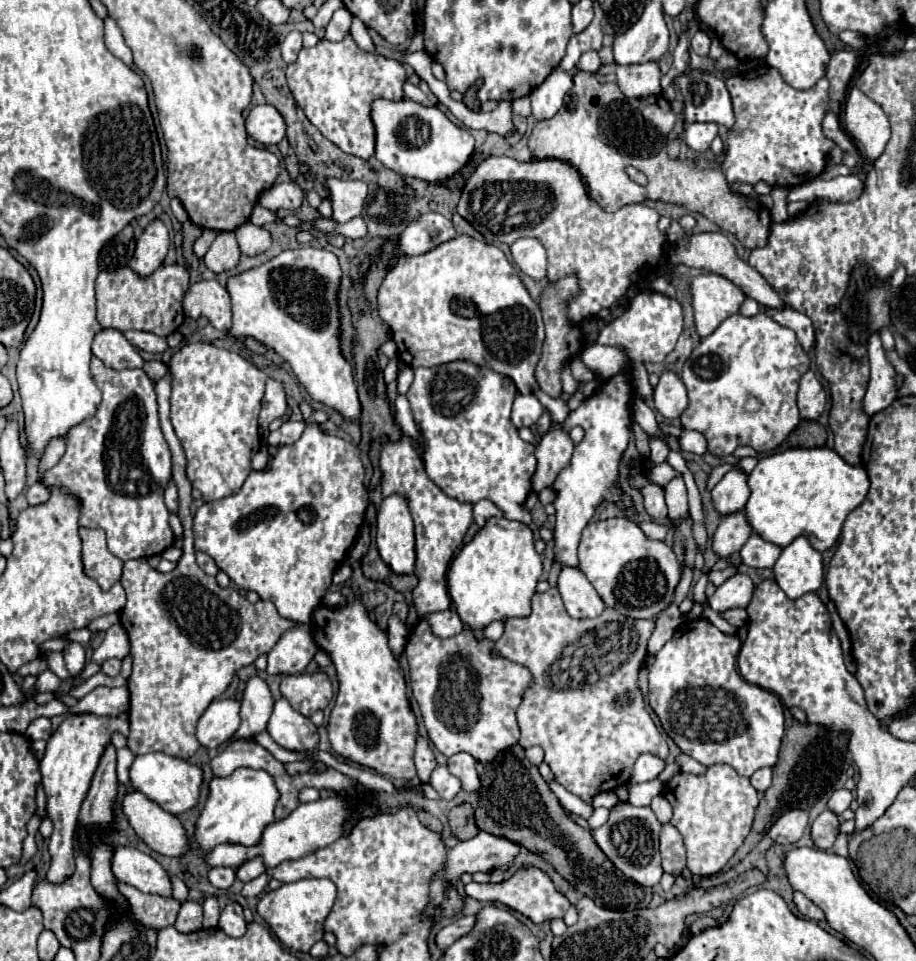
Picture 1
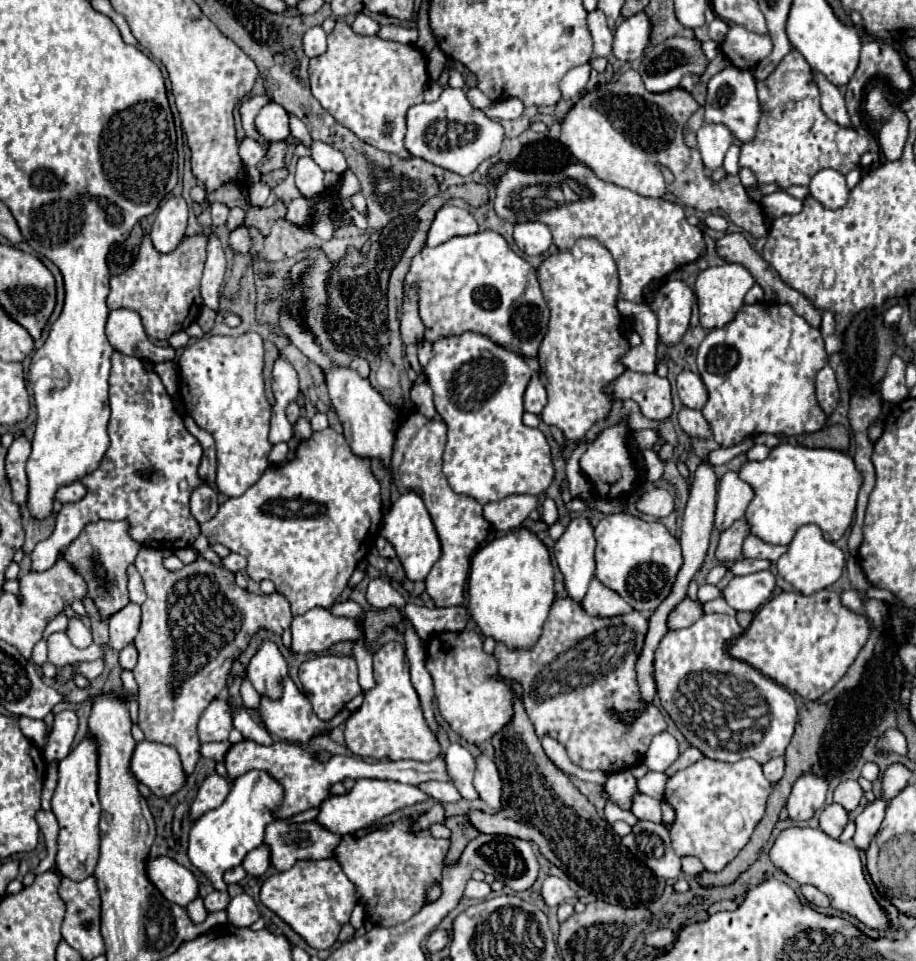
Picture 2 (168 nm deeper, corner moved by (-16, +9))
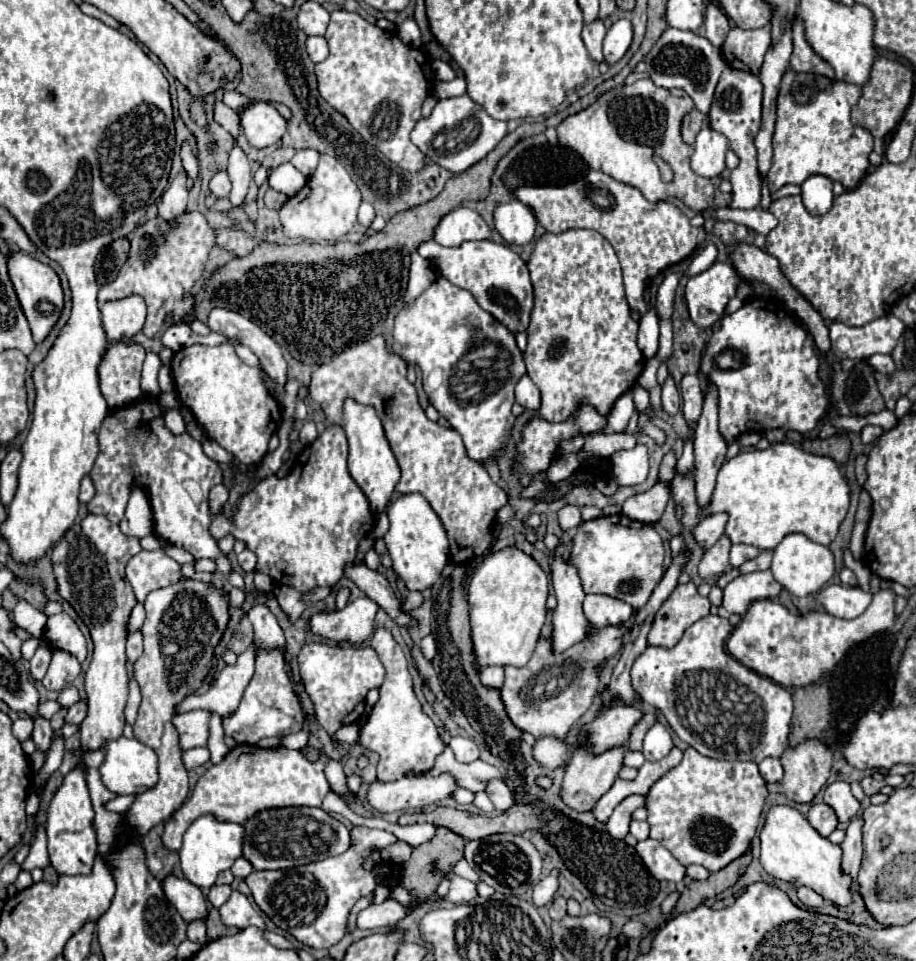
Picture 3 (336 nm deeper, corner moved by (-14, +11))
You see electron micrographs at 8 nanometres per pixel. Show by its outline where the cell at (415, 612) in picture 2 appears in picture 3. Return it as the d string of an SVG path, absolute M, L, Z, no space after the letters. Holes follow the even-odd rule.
M350 562L350 564L346 564L344 576L346 576L348 580L352 580L366 596L370 596L372 600L376 600L378 606L380 606L382 610L386 610L400 626L410 626L410 624L414 624L412 618L402 612L400 602L396 600L392 588L390 588L390 584L388 584L388 580L386 580L380 572L370 570L364 562Z

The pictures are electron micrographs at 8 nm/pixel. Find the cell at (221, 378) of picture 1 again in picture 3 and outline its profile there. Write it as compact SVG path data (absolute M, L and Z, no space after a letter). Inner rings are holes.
M230 342L182 348L174 354L170 366L180 402L194 414L206 434L232 452L238 464L260 464L272 434L282 422L280 406L264 386L260 370L244 364Z

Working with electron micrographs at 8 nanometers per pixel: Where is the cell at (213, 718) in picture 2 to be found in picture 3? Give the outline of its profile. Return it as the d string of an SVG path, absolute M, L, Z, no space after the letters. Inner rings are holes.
M192 710L186 714L176 714L172 718L174 728L178 730L182 750L206 746L206 742L208 742L208 720L210 720L210 712L206 712L206 710Z

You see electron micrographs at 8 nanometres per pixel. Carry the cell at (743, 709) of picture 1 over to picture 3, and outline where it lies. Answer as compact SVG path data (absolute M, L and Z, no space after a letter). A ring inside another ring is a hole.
M706 616L692 624L674 648L648 646L644 654L640 654L632 664L632 688L642 704L660 710L676 736L688 746L696 748L700 754L716 760L752 760L760 764L768 756L778 758L788 746L792 694L788 692L788 688L756 674L754 670L742 666L736 658L732 658L726 652L726 640L730 634L732 626L726 618Z

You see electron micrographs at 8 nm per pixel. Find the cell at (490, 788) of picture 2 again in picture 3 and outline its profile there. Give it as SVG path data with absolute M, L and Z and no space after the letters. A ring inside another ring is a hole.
M490 780L488 786L486 786L486 794L488 794L488 798L492 800L492 804L500 812L506 812L514 804L512 790L504 782L500 782L500 780Z

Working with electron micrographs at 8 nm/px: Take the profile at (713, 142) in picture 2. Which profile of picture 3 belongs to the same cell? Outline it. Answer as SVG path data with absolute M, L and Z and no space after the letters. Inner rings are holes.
M702 128L696 136L694 154L692 154L692 170L704 178L716 178L724 172L724 156L728 150L728 140L724 134L714 132L712 128Z

